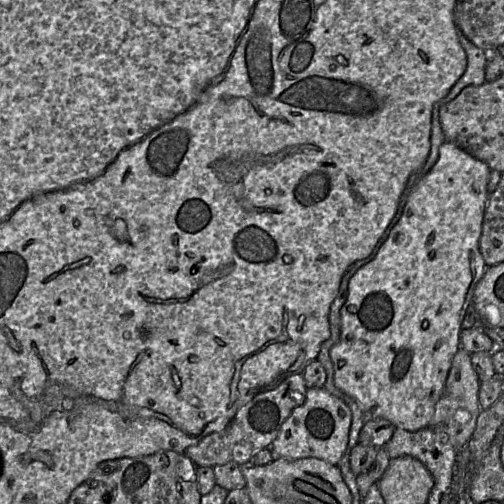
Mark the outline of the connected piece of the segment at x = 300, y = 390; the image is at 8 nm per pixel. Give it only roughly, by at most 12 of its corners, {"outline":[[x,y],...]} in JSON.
{"outline":[[303,373],[258,393],[183,452],[197,467],[243,465],[305,401]]}

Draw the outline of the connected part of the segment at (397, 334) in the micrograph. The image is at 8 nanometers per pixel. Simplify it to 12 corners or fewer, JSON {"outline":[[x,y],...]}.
{"outline":[[449,141],[350,278],[334,384],[429,426],[486,270]]}

